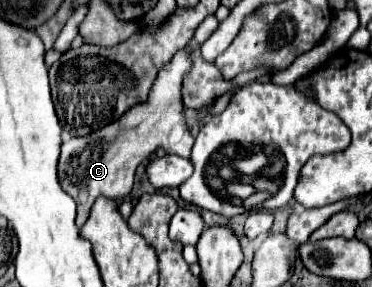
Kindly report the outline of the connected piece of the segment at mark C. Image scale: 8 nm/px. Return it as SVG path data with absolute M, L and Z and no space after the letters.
M187 44L167 64L163 64L145 102L135 104L121 118L95 130L93 134L69 138L61 144L57 176L61 188L77 202L77 220L75 220L77 228L85 224L97 196L107 196L113 200L127 196L133 188L133 176L137 166L143 160L155 156L159 148L189 158L195 138L187 128L185 108L181 100L181 84L183 78L191 72L193 66L191 54L193 46Z

